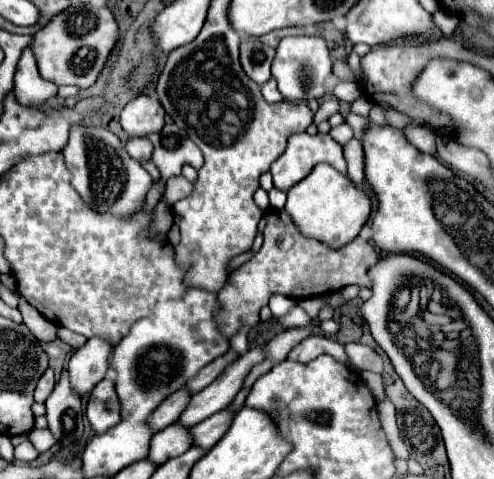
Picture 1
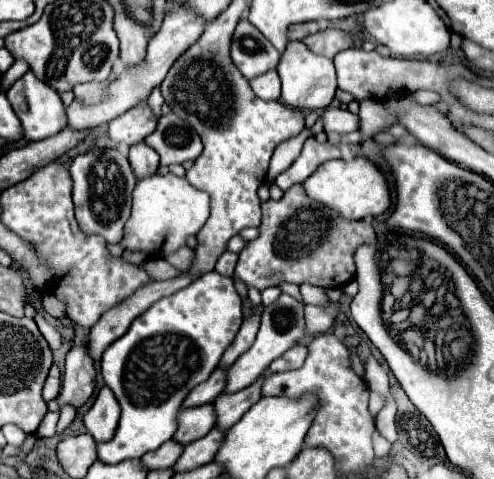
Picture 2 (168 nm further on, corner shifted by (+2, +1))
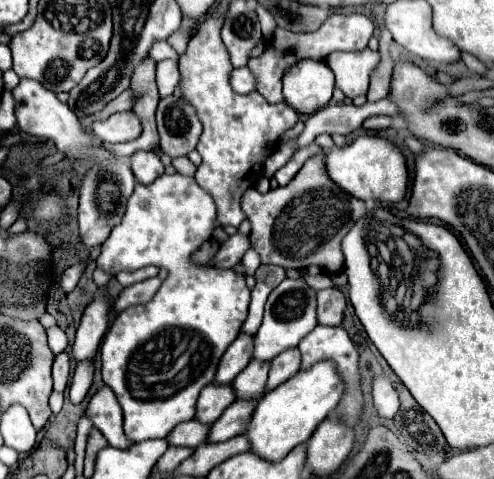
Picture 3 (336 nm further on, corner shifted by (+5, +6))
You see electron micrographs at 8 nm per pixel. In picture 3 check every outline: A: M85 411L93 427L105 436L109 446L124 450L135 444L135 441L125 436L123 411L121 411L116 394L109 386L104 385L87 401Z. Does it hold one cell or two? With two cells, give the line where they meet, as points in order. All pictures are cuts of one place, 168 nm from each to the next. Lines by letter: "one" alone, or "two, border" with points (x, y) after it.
A: one

